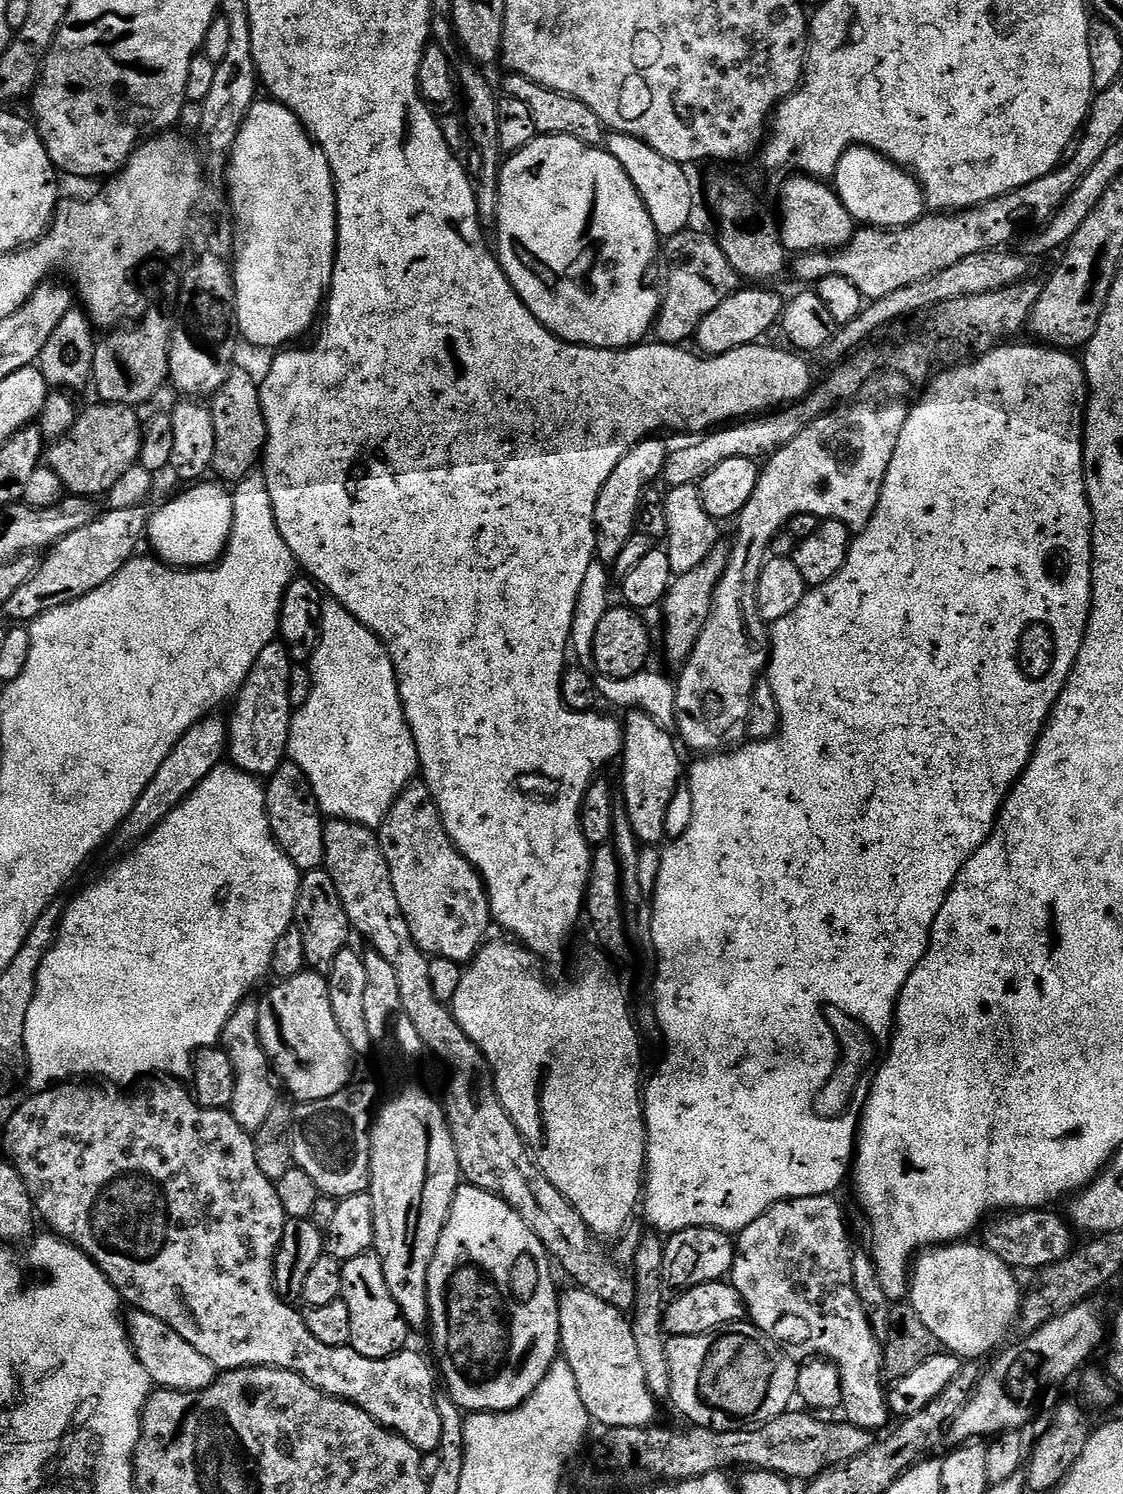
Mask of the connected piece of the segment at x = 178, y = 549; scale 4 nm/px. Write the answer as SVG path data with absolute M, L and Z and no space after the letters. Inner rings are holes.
M196 482L181 496L168 500L148 517L147 543L152 543L155 559L170 568L191 570L211 568L228 549L234 526L232 492L223 483Z

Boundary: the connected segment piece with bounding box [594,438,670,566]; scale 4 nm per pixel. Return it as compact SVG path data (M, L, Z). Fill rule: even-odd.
M649 438L636 444L614 466L614 474L606 478L606 486L602 486L602 494L598 494L598 502L594 506L594 522L596 523L595 559L601 564L615 565L618 554L626 547L626 542L636 531L636 511L638 502L647 488L653 487L664 475L664 463L670 451L660 438Z

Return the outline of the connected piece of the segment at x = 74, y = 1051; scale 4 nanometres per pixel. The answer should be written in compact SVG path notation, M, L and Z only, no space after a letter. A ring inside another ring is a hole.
M221 762L214 770L210 770L210 774L206 774L206 778L202 778L202 782L193 790L188 797L183 800L172 813L169 814L164 821L151 832L145 840L141 840L139 844L131 849L129 856L124 856L112 869L109 870L108 876L104 876L101 880L93 882L89 888L84 888L72 901L67 901L64 909L64 916L60 920L60 929L56 931L56 940L50 946L50 950L46 954L46 958L42 958L40 969L38 970L38 978L36 979L36 989L34 990L34 998L30 1002L30 1010L26 1014L26 1034L24 1035L24 1055L26 1057L26 1080L28 1076L28 1084L32 1087L33 1093L44 1092L61 1082L72 1082L77 1078L100 1078L96 1076L105 1076L107 1083L112 1086L128 1086L124 1084L132 1084L139 1076L144 1076L147 1072L156 1072L152 1074L171 1074L176 1078L184 1078L189 1075L190 1061L193 1055L202 1048L210 1048L220 1044L220 1035L226 1026L226 1022L230 1018L230 1014L237 1006L246 999L248 992L260 979L265 975L269 975L272 967L272 959L274 958L274 946L278 946L278 938L282 938L282 934L286 934L286 930L293 927L296 919L296 899L298 898L298 886L302 873L294 866L294 862L284 853L278 846L278 842L274 838L274 834L270 830L270 822L268 821L268 811L266 810L266 788L257 777L251 776L249 772L244 772L240 768L232 767L231 763Z

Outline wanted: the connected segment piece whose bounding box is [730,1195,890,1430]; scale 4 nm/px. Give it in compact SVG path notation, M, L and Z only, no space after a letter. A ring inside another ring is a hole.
M830 1195L783 1200L754 1218L754 1222L735 1237L736 1253L730 1282L738 1294L742 1294L747 1319L780 1345L791 1360L803 1362L823 1358L835 1364L842 1378L842 1413L847 1423L869 1430L887 1429L890 1409L882 1379L882 1346L873 1334L866 1310L854 1290L854 1247L848 1241L844 1208L836 1199L835 1195Z

